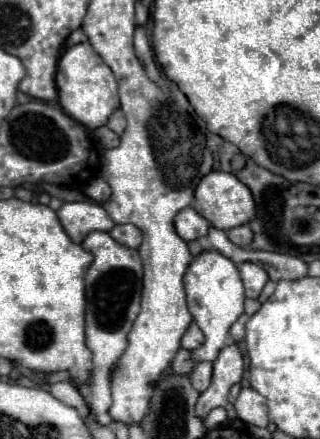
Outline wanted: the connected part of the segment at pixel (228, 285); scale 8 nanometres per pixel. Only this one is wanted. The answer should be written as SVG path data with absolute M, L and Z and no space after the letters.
M203 250L193 264L187 268L187 274L183 278L185 282L185 292L187 292L187 304L189 312L193 314L193 320L205 334L205 342L201 348L193 350L191 358L195 364L199 362L213 362L219 354L219 350L229 342L229 328L237 322L237 318L243 314L243 302L245 302L245 292L243 292L243 282L239 276L237 266L225 258L217 250Z

